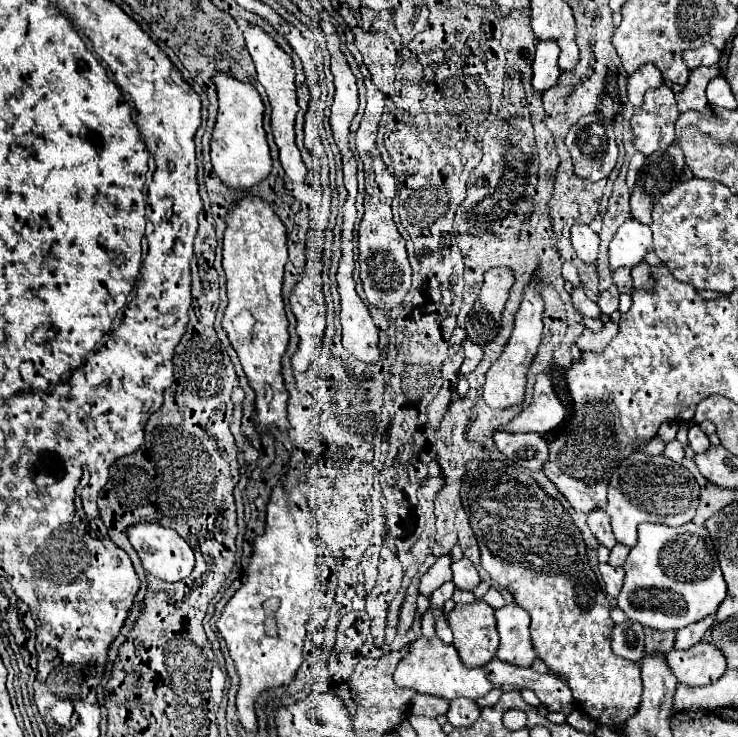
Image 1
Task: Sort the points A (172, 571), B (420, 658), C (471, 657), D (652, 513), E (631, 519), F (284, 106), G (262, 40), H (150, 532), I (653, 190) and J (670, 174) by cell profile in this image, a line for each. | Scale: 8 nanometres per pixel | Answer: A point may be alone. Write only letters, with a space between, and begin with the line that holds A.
A H
B
C
D E
F G
I J

